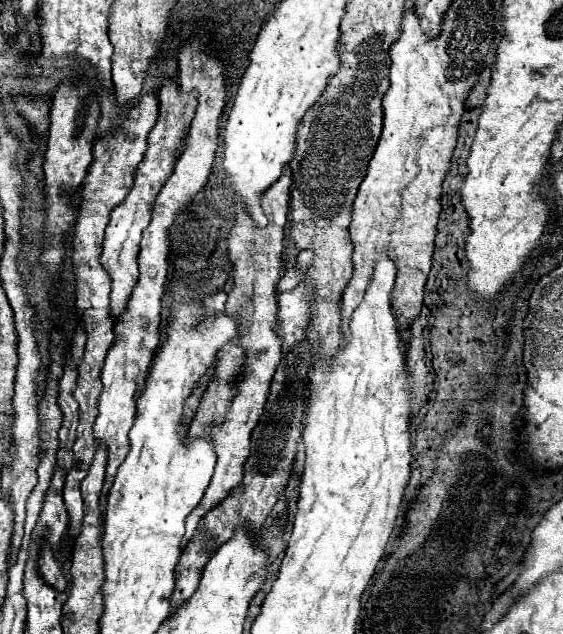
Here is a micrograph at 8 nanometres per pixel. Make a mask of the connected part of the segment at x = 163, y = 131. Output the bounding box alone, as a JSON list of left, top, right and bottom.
[102,81,196,317]

